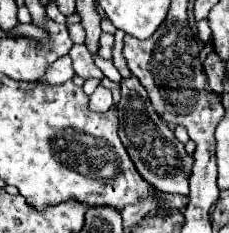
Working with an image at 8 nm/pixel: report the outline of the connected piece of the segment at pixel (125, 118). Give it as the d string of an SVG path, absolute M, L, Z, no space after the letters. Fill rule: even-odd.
M123 77L121 79L121 101L119 101L119 137L135 163L137 171L145 181L163 193L173 195L189 195L189 173L193 167L193 157L187 155L185 145L179 143L173 131L161 121L155 113L153 105L149 103L145 89L141 87L137 77Z

